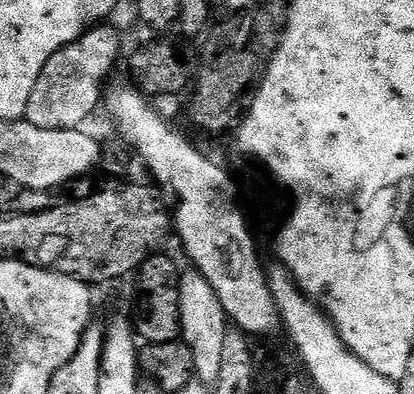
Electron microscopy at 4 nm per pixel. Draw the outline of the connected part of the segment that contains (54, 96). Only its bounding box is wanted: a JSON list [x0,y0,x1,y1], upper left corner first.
[25,25,119,131]

